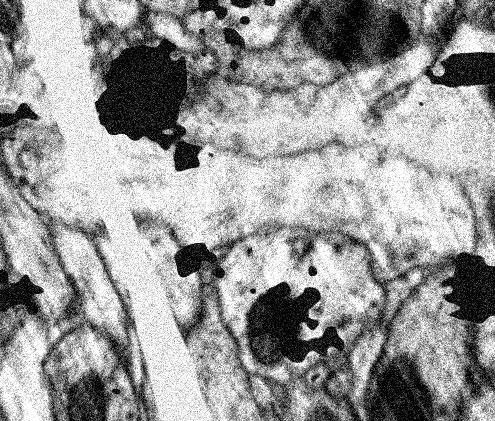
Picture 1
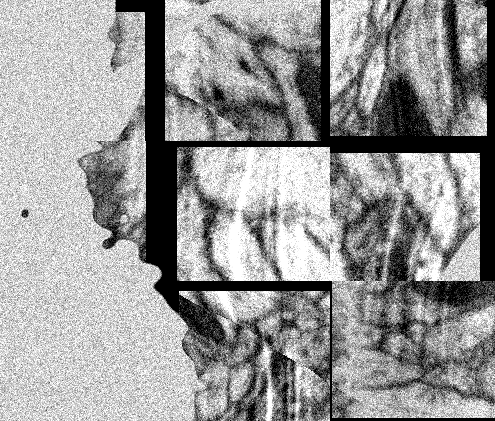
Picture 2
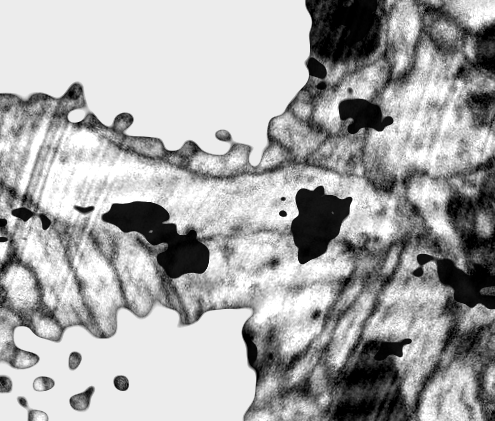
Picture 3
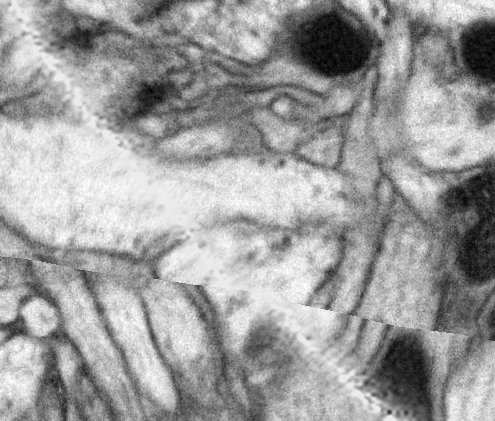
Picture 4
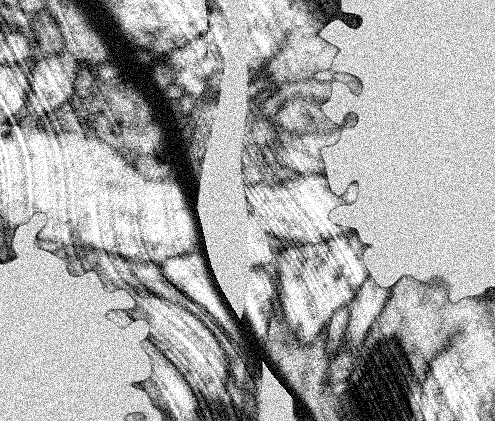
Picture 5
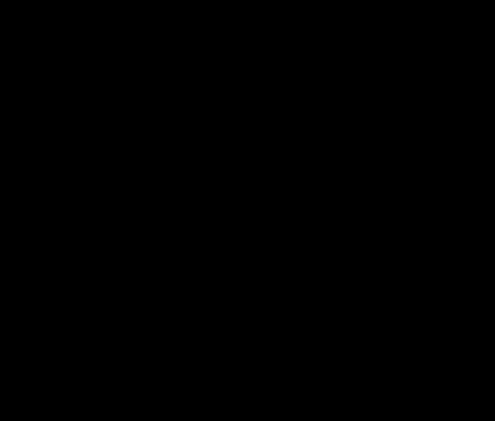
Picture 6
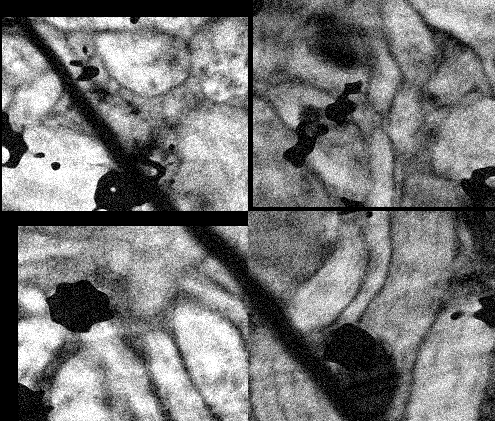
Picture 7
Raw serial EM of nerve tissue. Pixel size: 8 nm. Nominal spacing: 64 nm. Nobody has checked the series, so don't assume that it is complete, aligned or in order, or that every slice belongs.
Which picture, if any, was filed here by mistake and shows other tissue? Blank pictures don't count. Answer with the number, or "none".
none

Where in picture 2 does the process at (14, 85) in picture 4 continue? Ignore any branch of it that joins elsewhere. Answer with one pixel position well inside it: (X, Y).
(240, 383)

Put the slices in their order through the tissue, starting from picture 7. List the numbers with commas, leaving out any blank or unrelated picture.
7, 5, 4, 3, 2, 1

